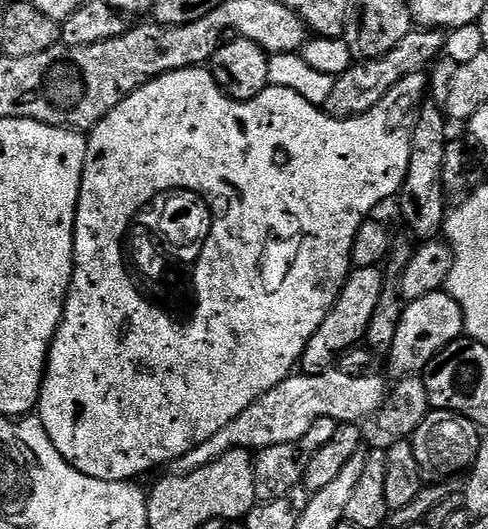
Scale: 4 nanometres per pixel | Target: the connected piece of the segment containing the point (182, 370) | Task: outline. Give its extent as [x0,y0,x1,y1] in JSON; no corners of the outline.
[38,69,429,482]

